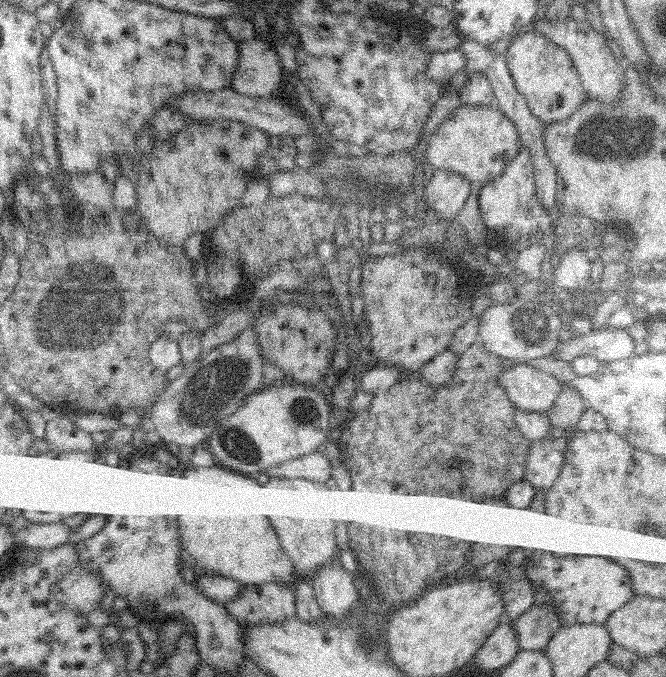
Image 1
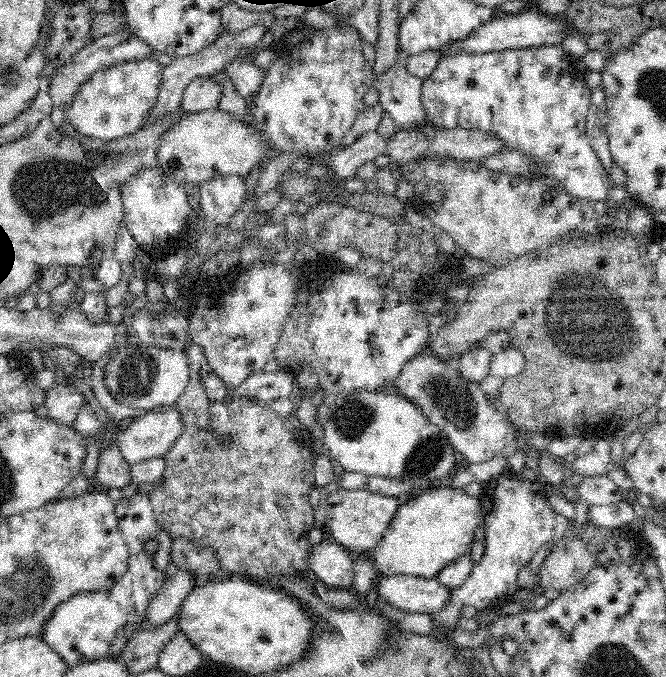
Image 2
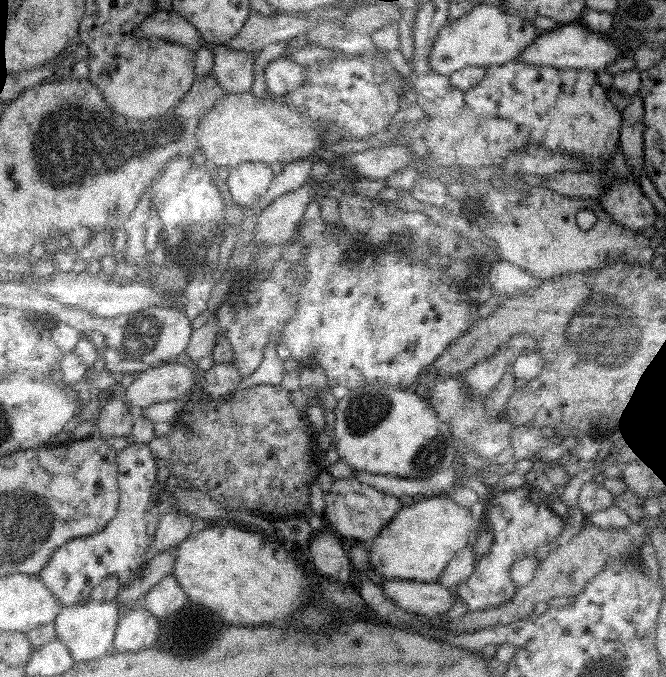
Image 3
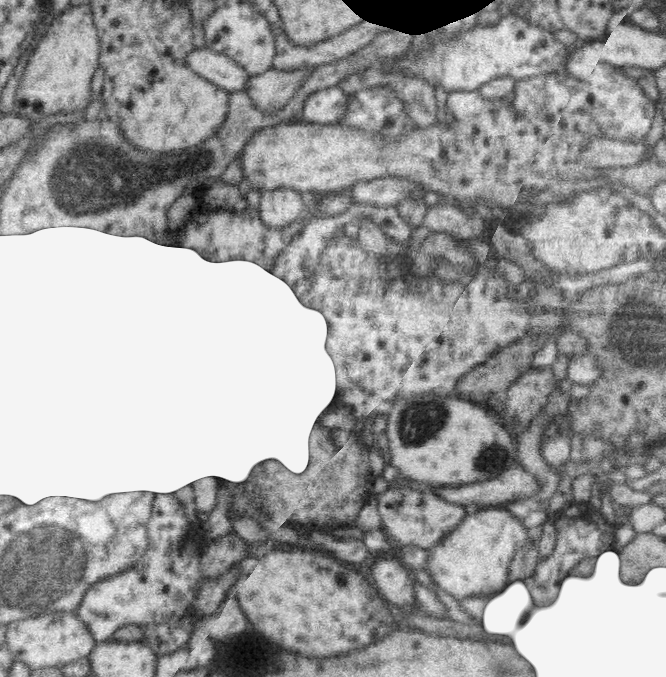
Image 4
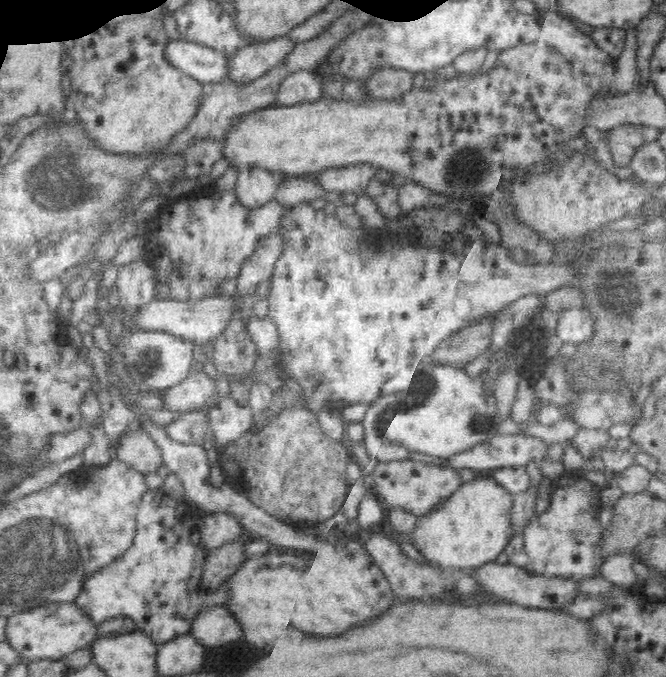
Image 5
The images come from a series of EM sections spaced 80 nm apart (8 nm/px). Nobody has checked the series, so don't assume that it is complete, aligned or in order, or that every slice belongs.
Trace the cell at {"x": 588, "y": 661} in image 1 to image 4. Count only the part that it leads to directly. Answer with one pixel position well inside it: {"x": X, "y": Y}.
{"x": 127, "y": 669}

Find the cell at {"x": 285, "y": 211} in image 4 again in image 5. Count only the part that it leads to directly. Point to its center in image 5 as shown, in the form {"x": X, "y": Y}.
{"x": 255, "y": 187}

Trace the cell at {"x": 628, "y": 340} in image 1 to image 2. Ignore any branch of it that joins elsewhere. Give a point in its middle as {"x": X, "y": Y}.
{"x": 64, "y": 403}

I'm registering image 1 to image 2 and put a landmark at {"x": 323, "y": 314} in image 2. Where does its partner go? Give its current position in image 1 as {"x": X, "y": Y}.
{"x": 337, "y": 304}

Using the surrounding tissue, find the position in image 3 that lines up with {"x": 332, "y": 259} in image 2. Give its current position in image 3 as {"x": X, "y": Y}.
{"x": 369, "y": 252}

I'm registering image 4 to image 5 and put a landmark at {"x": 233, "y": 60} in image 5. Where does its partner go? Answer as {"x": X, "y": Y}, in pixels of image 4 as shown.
{"x": 264, "y": 73}

